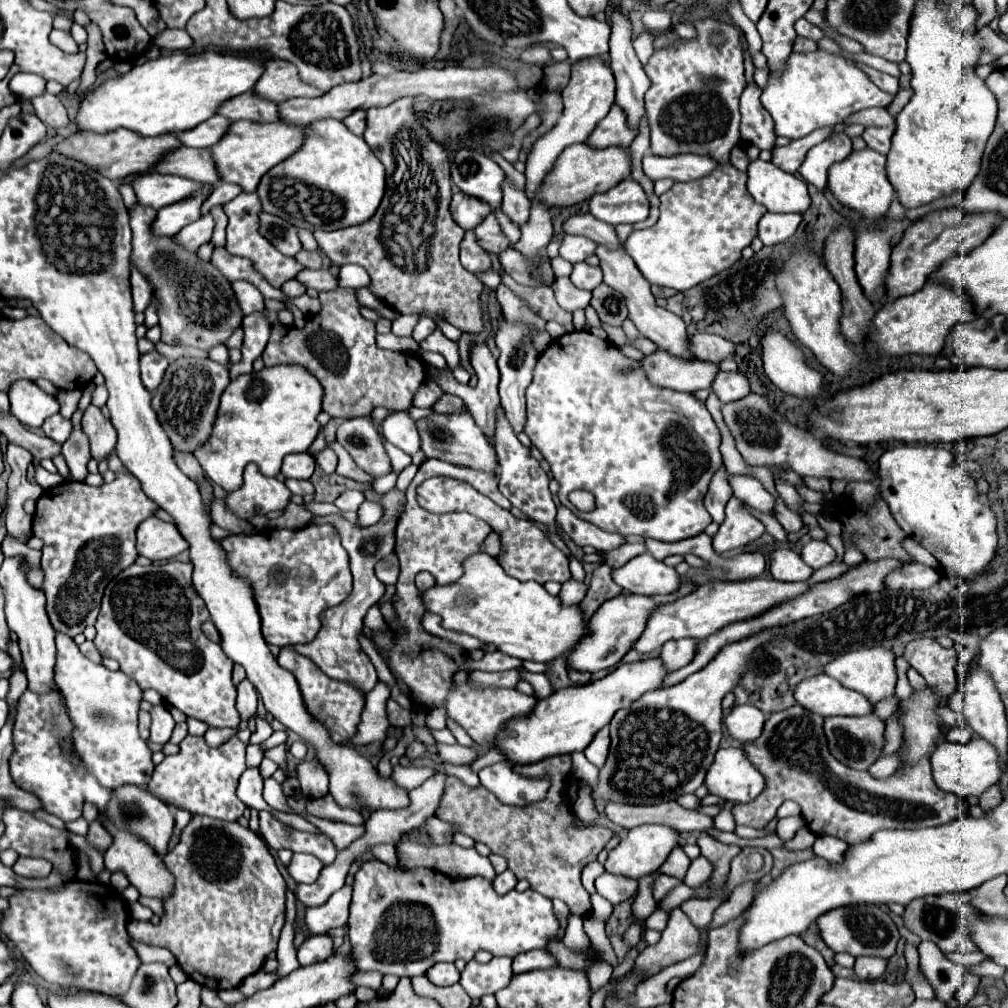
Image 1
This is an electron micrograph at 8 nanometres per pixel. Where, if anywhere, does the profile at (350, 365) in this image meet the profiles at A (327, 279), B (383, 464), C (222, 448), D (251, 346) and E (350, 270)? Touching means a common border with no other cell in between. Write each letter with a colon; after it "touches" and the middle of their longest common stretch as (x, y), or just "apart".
A: touches (328, 290)
B: touches (356, 417)
C: touches (310, 372)
D: touches (267, 340)
E: touches (348, 287)

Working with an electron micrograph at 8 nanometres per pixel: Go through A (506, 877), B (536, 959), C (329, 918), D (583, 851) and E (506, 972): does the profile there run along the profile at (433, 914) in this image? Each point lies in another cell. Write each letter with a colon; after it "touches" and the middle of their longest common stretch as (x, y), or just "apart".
A: touches (500, 893)
B: touches (528, 951)
C: touches (349, 906)
D: touches (541, 893)
E: touches (503, 956)

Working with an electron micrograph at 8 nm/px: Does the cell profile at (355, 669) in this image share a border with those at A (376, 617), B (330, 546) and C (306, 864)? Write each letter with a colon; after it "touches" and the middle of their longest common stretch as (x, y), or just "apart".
A: touches (366, 613)
B: touches (349, 592)
C: apart

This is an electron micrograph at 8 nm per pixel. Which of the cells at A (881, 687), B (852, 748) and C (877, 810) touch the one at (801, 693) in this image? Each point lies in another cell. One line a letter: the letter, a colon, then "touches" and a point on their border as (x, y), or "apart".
A: touches (849, 688)
B: touches (849, 715)
C: touches (809, 710)

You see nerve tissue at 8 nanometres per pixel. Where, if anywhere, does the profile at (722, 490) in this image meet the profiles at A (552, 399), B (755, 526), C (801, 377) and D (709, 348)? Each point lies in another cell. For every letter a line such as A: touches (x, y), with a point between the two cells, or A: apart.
A: touches (706, 493)
B: touches (724, 509)
C: apart
D: apart

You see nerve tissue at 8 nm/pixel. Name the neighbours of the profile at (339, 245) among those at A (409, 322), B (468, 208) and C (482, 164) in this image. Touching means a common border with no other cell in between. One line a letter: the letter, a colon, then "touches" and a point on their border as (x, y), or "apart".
A: touches (411, 313)
B: touches (453, 216)
C: touches (450, 170)

